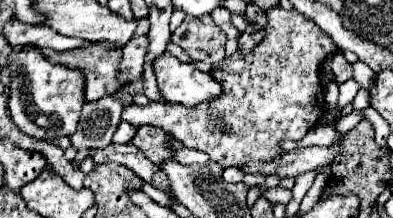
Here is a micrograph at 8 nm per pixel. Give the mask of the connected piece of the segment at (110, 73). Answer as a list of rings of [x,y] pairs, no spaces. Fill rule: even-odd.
[[[90,46],[84,50],[70,50],[70,52],[56,52],[56,50],[42,50],[44,56],[52,62],[62,62],[66,66],[82,68],[86,78],[86,100],[100,100],[104,96],[112,96],[122,90],[126,84],[118,80],[118,66],[122,62],[122,54],[118,50],[104,50],[100,46]]]

